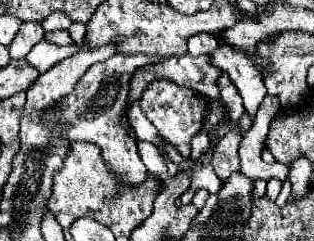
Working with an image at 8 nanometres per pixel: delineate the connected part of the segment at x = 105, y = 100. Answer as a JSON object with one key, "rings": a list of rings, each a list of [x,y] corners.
{"rings":[[[114,55],[102,63],[92,65],[80,81],[74,85],[74,91],[62,101],[58,101],[52,109],[58,109],[58,123],[64,125],[62,133],[52,133],[54,137],[62,137],[68,141],[90,141],[102,149],[102,159],[110,167],[110,171],[128,185],[140,185],[148,179],[148,169],[138,157],[136,135],[128,123],[128,91],[130,79],[138,69],[146,65],[158,65],[166,57],[150,57],[150,55]]]}

